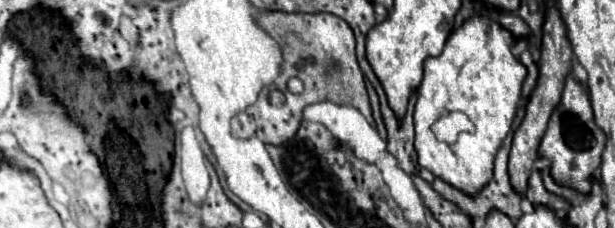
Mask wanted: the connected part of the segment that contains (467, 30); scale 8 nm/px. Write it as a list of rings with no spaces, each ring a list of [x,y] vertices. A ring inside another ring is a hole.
[[[473,16],[449,34],[439,56],[427,58],[423,82],[415,104],[415,152],[419,166],[433,172],[443,182],[475,196],[493,178],[493,160],[501,142],[511,132],[511,124],[521,98],[525,66],[511,54],[513,36],[489,16]],[[449,112],[463,112],[475,124],[475,134],[465,134],[459,144],[437,142],[431,126]]]

